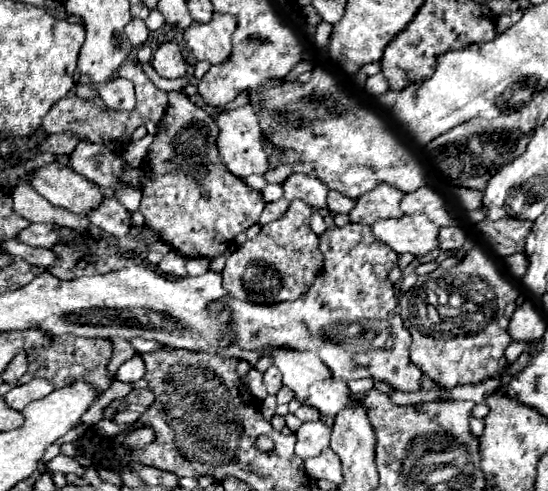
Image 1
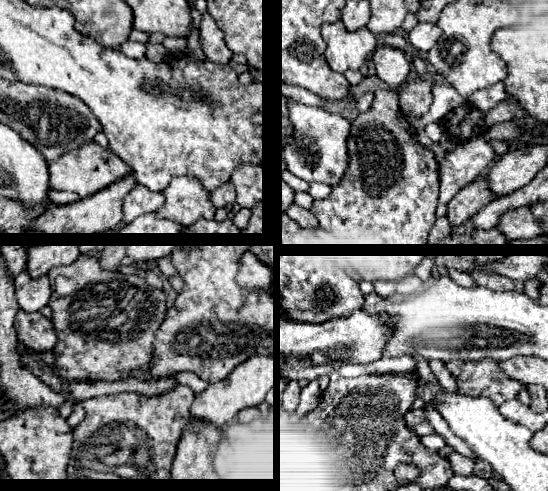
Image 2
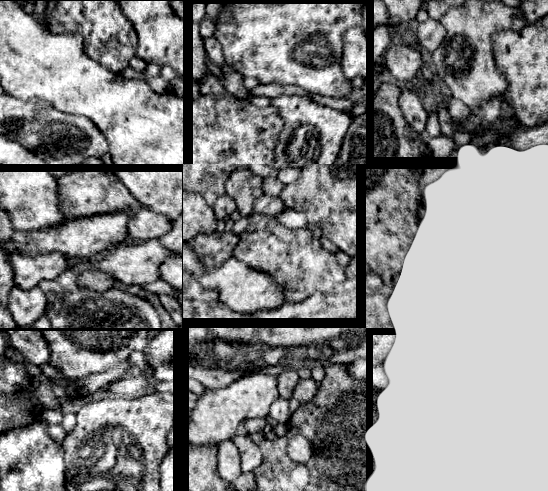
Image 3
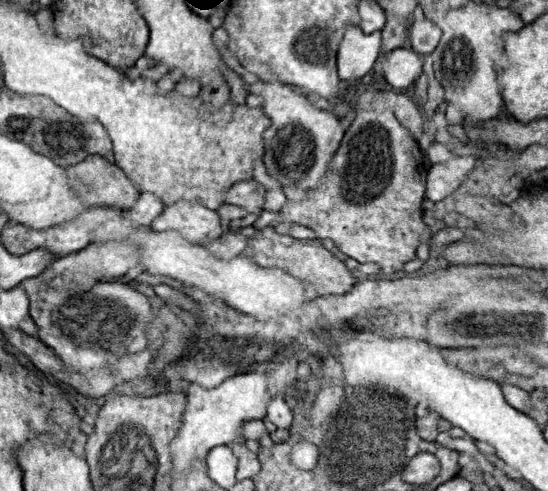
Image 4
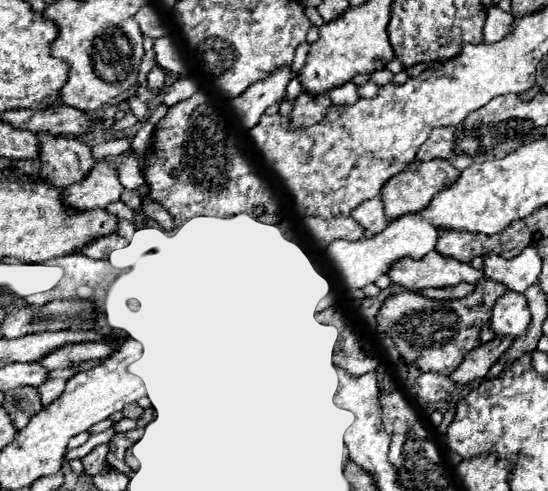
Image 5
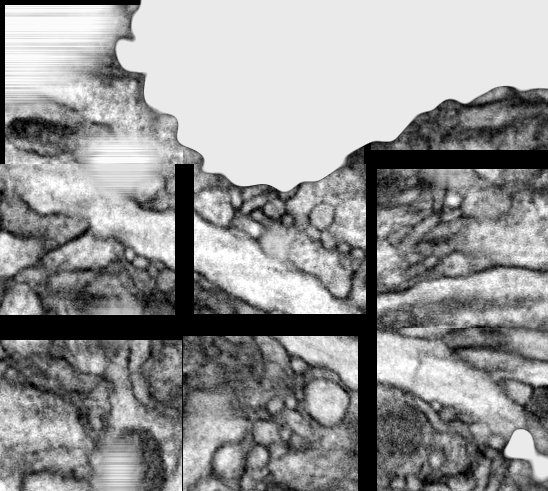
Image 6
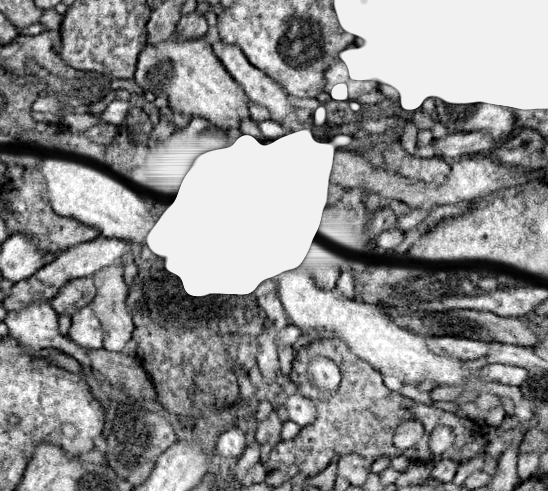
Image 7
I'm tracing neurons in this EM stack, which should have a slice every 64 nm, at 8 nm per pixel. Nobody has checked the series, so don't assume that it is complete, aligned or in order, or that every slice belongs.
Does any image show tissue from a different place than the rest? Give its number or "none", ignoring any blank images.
none

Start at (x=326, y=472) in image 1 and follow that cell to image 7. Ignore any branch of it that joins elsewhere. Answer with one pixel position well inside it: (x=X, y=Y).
(x=232, y=444)

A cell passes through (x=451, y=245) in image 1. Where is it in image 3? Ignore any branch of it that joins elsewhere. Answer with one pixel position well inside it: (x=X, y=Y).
(x=96, y=281)

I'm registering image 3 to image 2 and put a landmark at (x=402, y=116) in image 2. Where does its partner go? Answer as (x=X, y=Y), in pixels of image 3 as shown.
(x=404, y=110)

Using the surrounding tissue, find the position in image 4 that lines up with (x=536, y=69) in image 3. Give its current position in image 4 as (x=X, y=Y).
(x=534, y=69)

